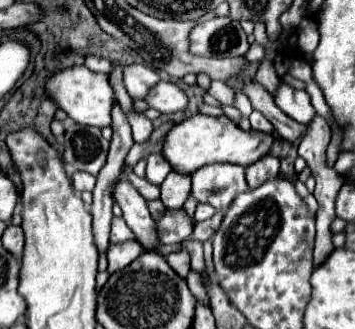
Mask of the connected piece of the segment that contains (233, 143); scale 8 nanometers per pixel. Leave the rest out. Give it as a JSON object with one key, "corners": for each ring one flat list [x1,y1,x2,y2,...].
{"corners":[[193,115,179,125,175,125,169,135,163,139,163,157,171,163,173,171,191,175,203,165,211,163,237,163,237,165,251,165,253,161,261,159,269,153,275,137,265,135,261,131,243,131,235,121,229,117,209,117,209,115]]}

